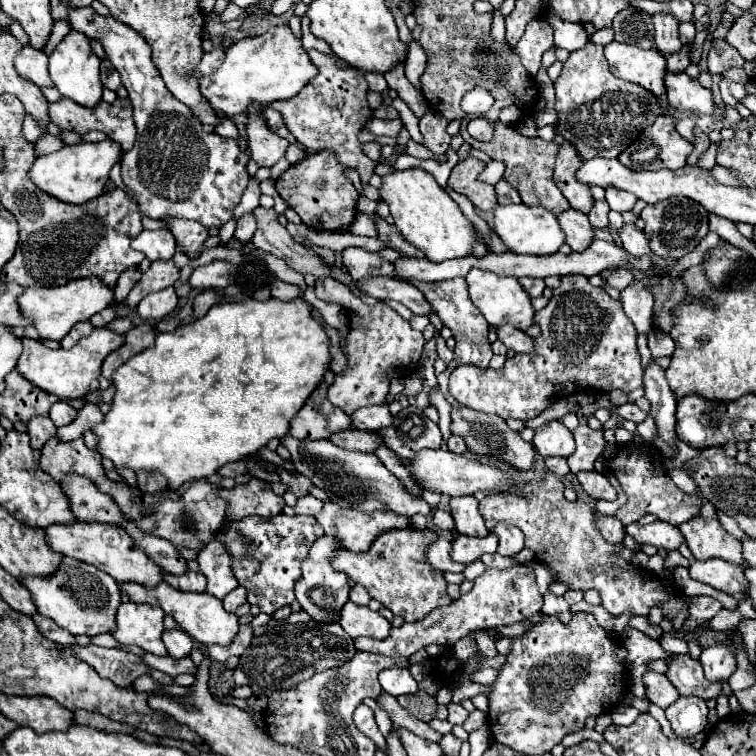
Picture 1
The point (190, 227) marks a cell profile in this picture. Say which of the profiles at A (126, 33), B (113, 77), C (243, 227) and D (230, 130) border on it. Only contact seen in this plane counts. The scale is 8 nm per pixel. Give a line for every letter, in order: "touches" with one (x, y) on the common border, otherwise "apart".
A: touches (188, 219)
B: apart
C: apart
D: apart

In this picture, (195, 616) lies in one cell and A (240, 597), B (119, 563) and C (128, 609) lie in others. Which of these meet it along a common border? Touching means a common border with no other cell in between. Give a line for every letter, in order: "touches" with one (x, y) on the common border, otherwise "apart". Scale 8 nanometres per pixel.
A: touches (225, 609)
B: touches (139, 583)
C: touches (150, 605)

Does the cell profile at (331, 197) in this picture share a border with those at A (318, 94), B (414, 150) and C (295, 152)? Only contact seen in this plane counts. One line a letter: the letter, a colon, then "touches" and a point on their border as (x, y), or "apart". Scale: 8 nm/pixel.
A: touches (336, 155)
B: apart
C: touches (300, 160)

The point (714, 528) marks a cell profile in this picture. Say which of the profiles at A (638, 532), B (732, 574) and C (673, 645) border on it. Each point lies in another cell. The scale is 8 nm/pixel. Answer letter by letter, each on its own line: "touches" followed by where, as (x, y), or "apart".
A: touches (681, 533)
B: touches (716, 557)
C: apart

